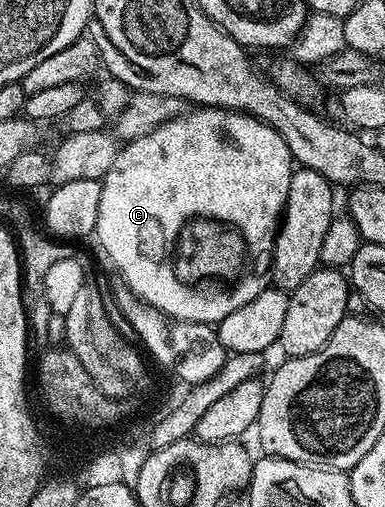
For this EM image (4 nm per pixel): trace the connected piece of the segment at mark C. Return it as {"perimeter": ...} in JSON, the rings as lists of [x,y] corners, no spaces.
{"perimeter":[[[201,106],[189,109],[174,120],[154,128],[146,136],[133,142],[123,143],[116,151],[114,164],[110,164],[110,172],[106,172],[100,182],[102,201],[98,203],[98,224],[94,235],[100,241],[104,254],[116,265],[118,273],[124,277],[123,285],[131,290],[135,298],[154,307],[170,320],[177,322],[207,322],[218,324],[234,308],[242,308],[242,304],[250,304],[258,292],[266,289],[270,282],[272,268],[272,248],[276,240],[278,223],[284,212],[284,201],[290,192],[290,180],[294,163],[290,148],[286,148],[286,140],[274,132],[266,123],[249,114],[239,114],[236,110],[223,110],[217,106]]]}

